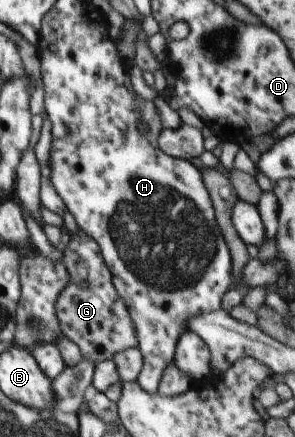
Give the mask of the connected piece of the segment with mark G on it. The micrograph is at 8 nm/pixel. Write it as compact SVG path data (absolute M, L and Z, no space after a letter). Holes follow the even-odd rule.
M79 228L75 234L71 234L62 262L70 271L72 281L58 300L58 318L65 337L79 346L84 359L96 364L113 359L115 355L130 348L137 348L140 341L136 325L125 300L113 285L111 270L100 252L98 243L86 231ZM80 281L87 281L85 289L79 286Z

